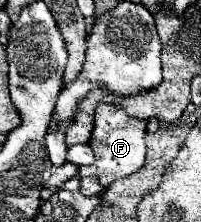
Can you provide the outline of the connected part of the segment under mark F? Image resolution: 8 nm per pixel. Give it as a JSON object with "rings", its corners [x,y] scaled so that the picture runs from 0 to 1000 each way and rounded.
{"rings":[[[498,473],[478,491],[478,545],[468,545],[468,590],[448,626],[448,662],[468,680],[468,734],[398,752],[398,797],[468,788],[517,842],[537,842],[577,806],[617,806],[697,770],[726,734],[716,608],[726,608],[726,545],[687,545],[607,509],[607,491],[567,491],[557,473]]]}

